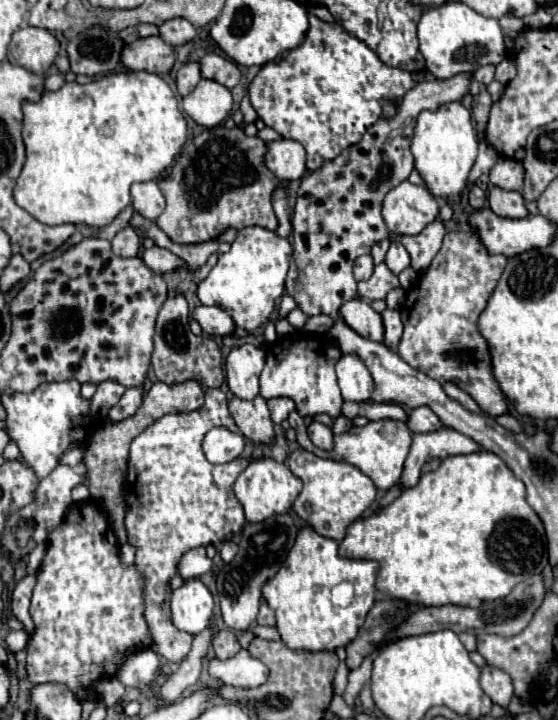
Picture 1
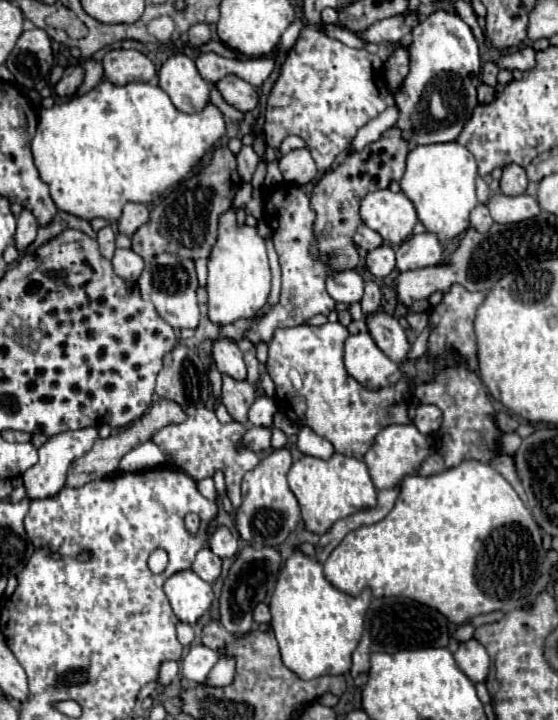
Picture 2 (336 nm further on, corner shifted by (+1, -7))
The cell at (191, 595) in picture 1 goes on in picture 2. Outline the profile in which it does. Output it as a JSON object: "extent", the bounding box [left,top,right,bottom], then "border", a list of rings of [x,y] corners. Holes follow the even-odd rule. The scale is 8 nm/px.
{"extent":[163,569,213,625],"border":[[[191,569],[171,575],[165,581],[163,591],[171,603],[173,613],[179,617],[179,621],[189,625],[193,625],[209,609],[213,601],[211,585],[205,583]]]}

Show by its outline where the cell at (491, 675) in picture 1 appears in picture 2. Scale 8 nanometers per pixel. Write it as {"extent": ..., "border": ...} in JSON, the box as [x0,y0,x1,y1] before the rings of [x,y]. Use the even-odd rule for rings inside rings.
{"extent":[453,639,489,681],"border":[[[469,639],[465,643],[459,645],[459,649],[453,653],[455,661],[459,663],[459,669],[473,681],[485,681],[487,679],[487,671],[489,671],[489,655],[485,651],[485,647],[477,641],[477,639]]]}

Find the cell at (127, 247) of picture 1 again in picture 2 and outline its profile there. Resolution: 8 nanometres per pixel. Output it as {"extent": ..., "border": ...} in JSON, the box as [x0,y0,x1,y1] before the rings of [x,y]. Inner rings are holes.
{"extent":[97,227,115,259],"border":[[[103,227],[101,231],[97,231],[97,245],[99,253],[105,259],[111,259],[111,255],[115,253],[115,233],[111,231],[111,227]]]}

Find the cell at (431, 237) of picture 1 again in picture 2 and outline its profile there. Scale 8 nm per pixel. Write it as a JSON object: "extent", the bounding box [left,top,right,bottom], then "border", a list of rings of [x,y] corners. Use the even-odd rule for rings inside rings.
{"extent":[353,225,381,251],"border":[[[359,225],[353,235],[353,243],[359,245],[363,251],[371,251],[381,245],[381,237],[373,229],[369,229],[367,225]]]}

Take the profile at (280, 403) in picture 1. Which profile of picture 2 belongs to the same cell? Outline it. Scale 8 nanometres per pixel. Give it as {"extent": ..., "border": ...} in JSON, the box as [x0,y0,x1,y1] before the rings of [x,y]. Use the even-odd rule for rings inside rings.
{"extent":[249,397,277,427],"border":[[[257,397],[255,403],[249,407],[249,423],[261,425],[261,427],[271,427],[275,411],[277,411],[277,407],[275,407],[273,399]]]}

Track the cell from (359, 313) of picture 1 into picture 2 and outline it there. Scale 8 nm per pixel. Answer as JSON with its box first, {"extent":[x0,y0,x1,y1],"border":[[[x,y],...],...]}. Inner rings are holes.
{"extent":[367,313,411,363],"border":[[[375,313],[367,317],[367,329],[371,331],[375,343],[379,343],[379,349],[395,363],[403,363],[407,359],[407,353],[411,349],[411,343],[399,325],[397,317]]]}

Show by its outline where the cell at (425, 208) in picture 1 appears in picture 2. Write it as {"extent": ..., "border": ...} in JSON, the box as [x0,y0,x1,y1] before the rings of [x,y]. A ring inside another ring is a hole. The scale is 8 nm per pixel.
{"extent":[359,189,417,245],"border":[[[391,189],[365,195],[359,215],[367,227],[377,231],[383,241],[391,245],[403,243],[417,223],[417,211],[407,195],[401,191],[393,193]]]}

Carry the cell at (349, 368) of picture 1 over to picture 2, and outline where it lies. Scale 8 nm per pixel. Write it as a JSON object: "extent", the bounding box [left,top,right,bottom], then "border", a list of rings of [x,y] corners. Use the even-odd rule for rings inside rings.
{"extent":[345,331,403,387],"border":[[[359,331],[347,337],[345,363],[347,371],[351,371],[351,375],[365,387],[387,387],[387,383],[395,383],[395,379],[403,375],[399,365],[375,345],[369,331]]]}

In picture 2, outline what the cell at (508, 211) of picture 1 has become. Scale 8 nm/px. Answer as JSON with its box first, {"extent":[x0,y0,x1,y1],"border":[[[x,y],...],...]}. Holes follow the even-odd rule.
{"extent":[487,193,539,223],"border":[[[523,193],[523,195],[493,195],[487,203],[491,217],[495,223],[519,223],[523,219],[531,219],[539,215],[539,203],[535,197]]]}

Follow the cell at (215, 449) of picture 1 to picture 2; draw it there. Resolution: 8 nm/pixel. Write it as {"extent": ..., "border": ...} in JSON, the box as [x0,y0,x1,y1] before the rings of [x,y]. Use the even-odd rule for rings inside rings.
{"extent":[241,427,271,451],"border":[[[249,427],[241,445],[251,447],[253,451],[271,449],[271,427]]]}

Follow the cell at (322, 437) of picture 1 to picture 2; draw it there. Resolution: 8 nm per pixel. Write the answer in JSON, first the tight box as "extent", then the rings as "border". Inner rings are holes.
{"extent":[297,427,335,459],"border":[[[301,427],[299,439],[297,439],[297,449],[305,455],[319,457],[319,459],[329,459],[335,453],[333,445],[327,439],[319,437],[311,427]]]}

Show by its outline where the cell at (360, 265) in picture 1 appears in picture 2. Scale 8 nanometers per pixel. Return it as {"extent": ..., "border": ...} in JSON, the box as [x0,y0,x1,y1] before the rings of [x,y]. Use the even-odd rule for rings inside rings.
{"extent":[327,269,363,305],"border":[[[351,269],[339,271],[327,279],[327,291],[335,301],[353,305],[363,297],[363,279]]]}

